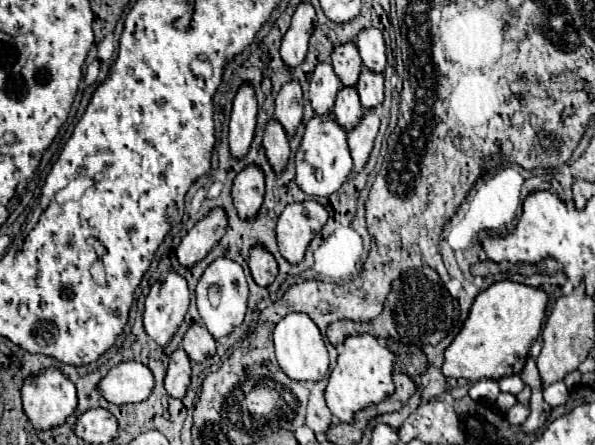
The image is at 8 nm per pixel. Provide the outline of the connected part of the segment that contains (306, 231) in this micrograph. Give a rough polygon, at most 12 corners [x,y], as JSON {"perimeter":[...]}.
{"perimeter":[[315,200],[289,204],[277,222],[277,244],[299,264],[329,214]]}

